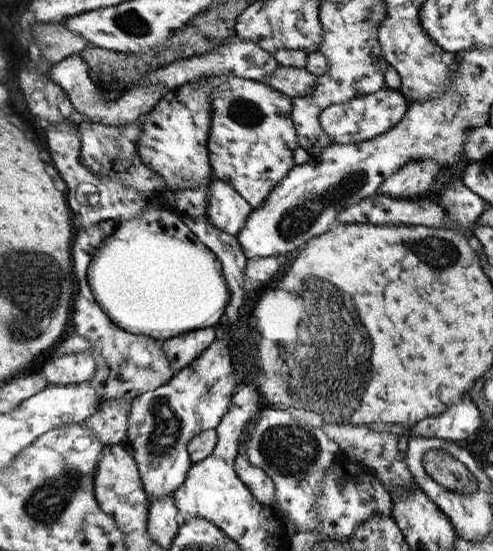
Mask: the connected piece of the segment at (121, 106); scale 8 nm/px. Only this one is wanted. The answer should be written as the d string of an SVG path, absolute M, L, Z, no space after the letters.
M73 55L56 62L51 66L48 77L53 83L56 83L69 98L73 107L91 123L100 123L101 125L111 125L121 127L127 123L137 121L144 113L151 111L156 103L167 93L167 88L161 84L147 84L137 89L131 89L125 93L124 100L104 101L98 92L98 87L90 77L87 64L79 55Z

